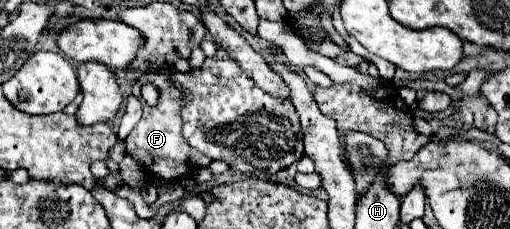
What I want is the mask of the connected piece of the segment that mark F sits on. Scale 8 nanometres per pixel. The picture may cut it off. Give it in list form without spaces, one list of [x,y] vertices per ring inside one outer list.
[[[153,80],[153,86],[159,88],[161,102],[157,106],[143,104],[143,118],[131,130],[131,134],[125,138],[127,154],[131,154],[147,172],[151,172],[159,178],[165,178],[165,180],[177,180],[181,176],[195,174],[201,166],[207,166],[211,162],[211,158],[203,156],[195,148],[189,148],[189,144],[183,140],[181,116],[179,116],[181,100],[177,100],[179,94],[171,94],[171,86],[165,82]]]

